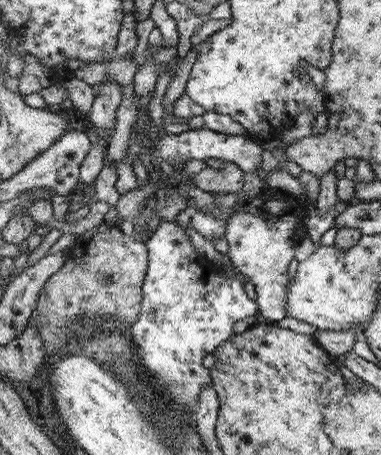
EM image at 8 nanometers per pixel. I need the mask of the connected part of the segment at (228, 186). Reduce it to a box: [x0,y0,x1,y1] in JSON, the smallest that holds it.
[191,161,245,195]

